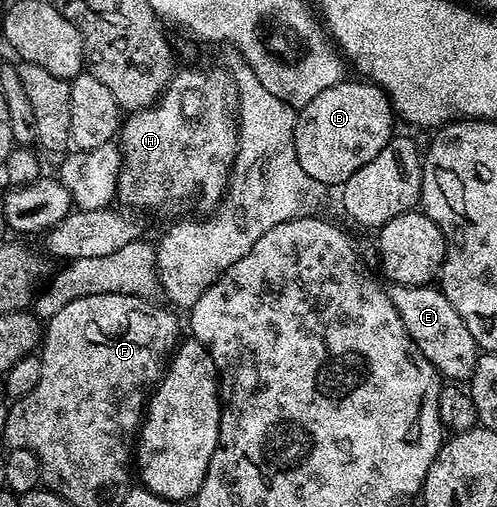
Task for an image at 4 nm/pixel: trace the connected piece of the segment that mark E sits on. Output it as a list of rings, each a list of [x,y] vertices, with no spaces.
[[[391,284],[388,292],[392,307],[396,307],[396,315],[400,315],[400,323],[404,323],[404,331],[420,347],[424,359],[432,363],[443,378],[454,383],[469,382],[480,356],[478,344],[472,339],[472,331],[464,327],[464,319],[456,315],[456,307],[448,303],[441,288],[433,284],[412,286]]]

